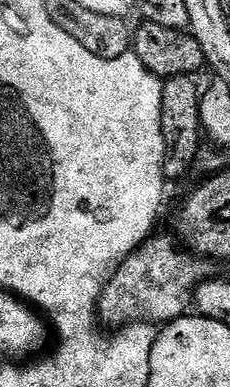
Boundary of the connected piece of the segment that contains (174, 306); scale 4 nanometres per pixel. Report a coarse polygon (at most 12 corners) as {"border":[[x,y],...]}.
{"border":[[152,235],[116,265],[104,326],[170,323],[212,262]]}

